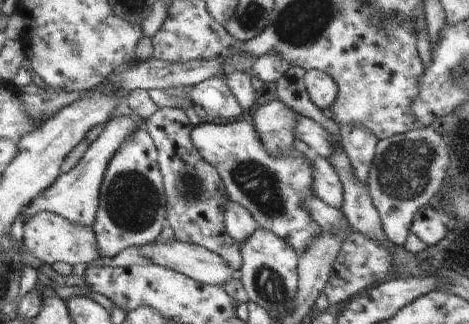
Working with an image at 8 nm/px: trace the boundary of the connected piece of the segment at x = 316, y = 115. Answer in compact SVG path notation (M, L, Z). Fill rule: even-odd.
M290 67L286 71L286 75L278 81L278 99L284 101L284 103L288 103L302 117L316 119L316 123L320 123L332 135L336 135L340 131L340 127L332 119L326 119L320 113L320 109L312 103L312 97L310 97L308 87L306 87L306 73L308 71L304 71L302 67Z

